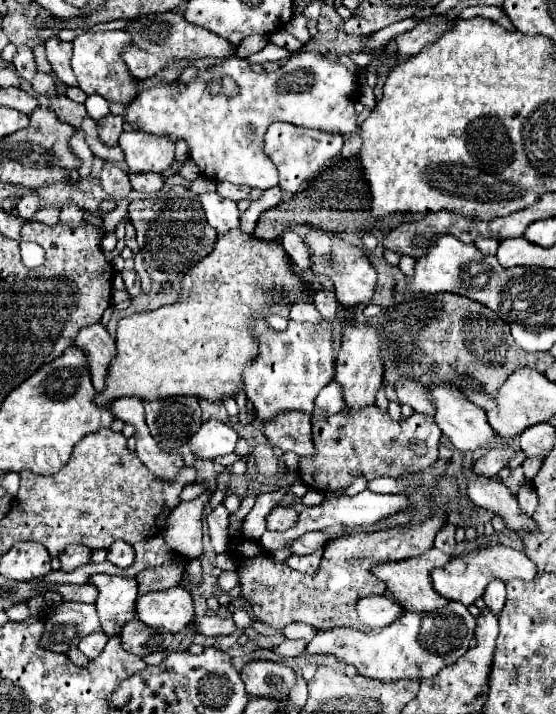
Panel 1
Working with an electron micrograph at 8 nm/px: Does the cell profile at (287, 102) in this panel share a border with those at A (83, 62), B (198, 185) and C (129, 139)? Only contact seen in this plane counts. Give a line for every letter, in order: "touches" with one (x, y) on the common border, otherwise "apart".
A: touches (132, 100)
B: touches (209, 177)
C: touches (156, 134)

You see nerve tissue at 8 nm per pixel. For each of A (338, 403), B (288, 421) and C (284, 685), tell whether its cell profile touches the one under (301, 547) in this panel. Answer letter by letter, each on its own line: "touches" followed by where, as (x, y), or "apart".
A: apart
B: apart
C: apart

